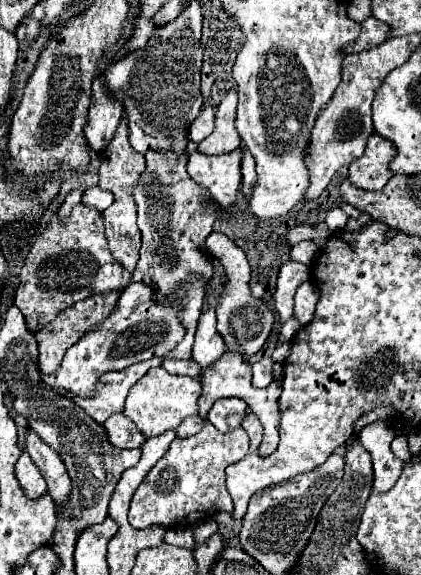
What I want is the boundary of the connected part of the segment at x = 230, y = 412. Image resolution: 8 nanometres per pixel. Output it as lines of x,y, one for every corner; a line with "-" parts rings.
218,399
208,411
208,423
212,423
218,431
238,429
246,411
248,405
242,399

